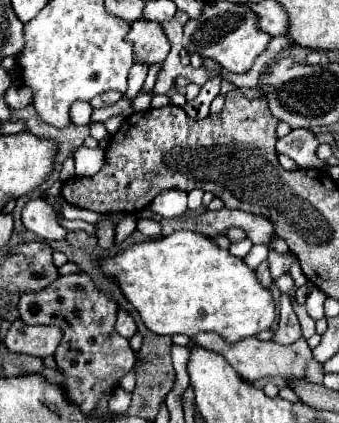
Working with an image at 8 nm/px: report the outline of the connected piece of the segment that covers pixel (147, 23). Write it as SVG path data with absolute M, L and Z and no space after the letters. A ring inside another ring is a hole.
M137 18L131 22L131 32L127 34L127 40L131 40L137 48L137 62L155 64L167 58L171 42L161 26L161 22Z

